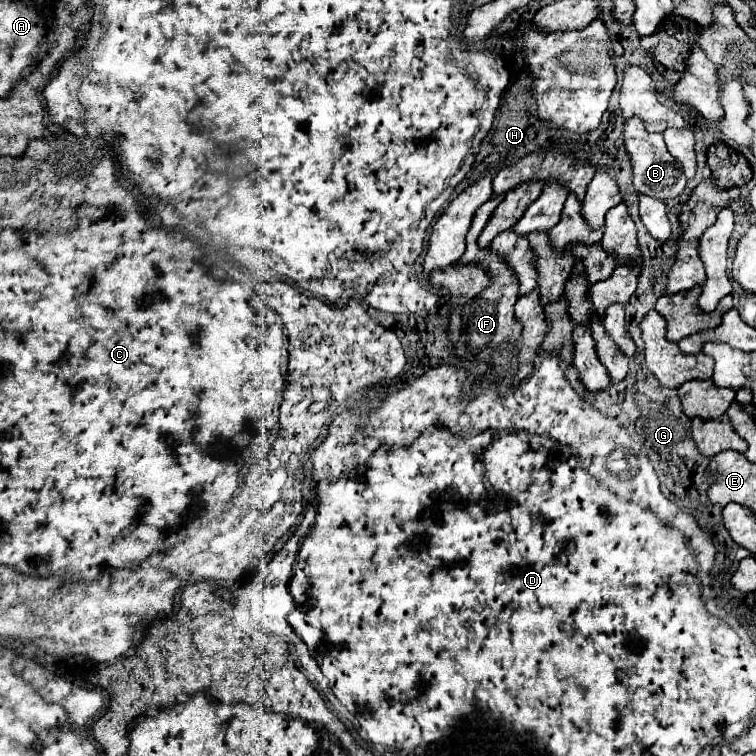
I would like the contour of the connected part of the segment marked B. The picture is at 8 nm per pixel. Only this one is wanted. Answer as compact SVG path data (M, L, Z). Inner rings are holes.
M629 117L625 119L623 141L625 141L625 149L629 153L631 167L633 167L633 187L639 193L655 197L655 199L663 199L663 201L683 193L687 185L687 177L683 177L683 169L679 169L679 163L667 151L661 133L647 133L639 117Z

